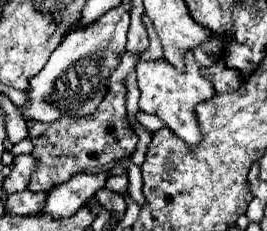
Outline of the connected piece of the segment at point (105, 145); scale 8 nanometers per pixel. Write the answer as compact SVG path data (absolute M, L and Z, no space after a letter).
M125 52L123 60L119 62L119 68L111 74L111 92L107 92L105 102L97 108L95 114L83 116L83 118L67 118L67 120L55 120L55 122L37 122L27 120L29 138L33 142L31 156L37 160L37 168L31 174L31 180L27 184L33 192L49 192L53 186L59 186L67 182L71 176L87 170L87 168L103 168L119 158L129 156L137 146L137 134L127 124L127 112L125 112L125 78L129 72L135 70L137 56Z

